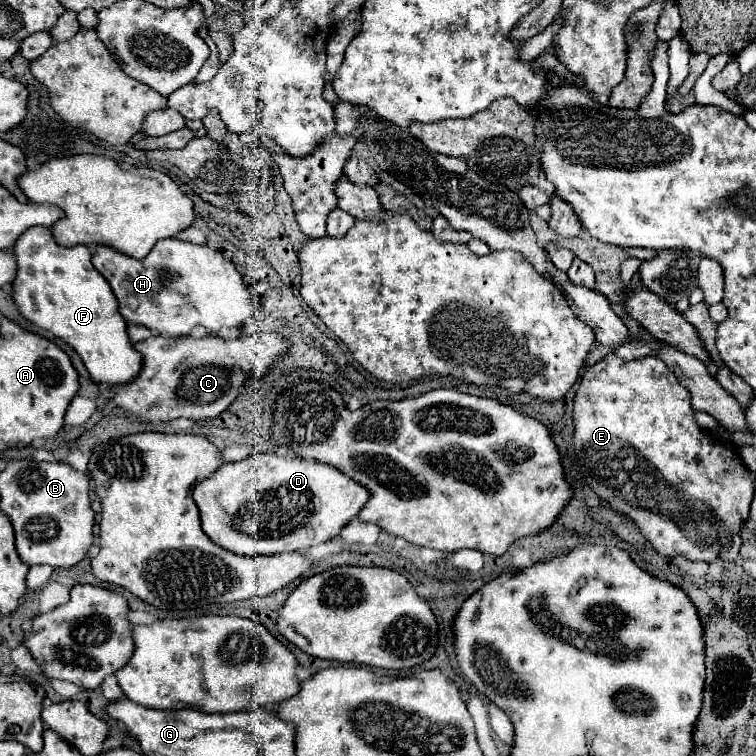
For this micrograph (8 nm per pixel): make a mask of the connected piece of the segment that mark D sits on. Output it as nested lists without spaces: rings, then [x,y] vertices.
[[[257,453],[243,461],[221,465],[215,473],[195,485],[193,499],[199,507],[201,529],[213,543],[235,555],[277,555],[303,551],[337,537],[339,531],[367,503],[367,493],[369,491],[365,487],[361,487],[335,467],[305,459],[285,459],[277,455]]]

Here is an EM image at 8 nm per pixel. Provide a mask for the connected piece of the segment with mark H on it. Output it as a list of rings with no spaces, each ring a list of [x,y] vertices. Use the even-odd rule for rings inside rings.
[[[161,239],[155,243],[151,253],[145,259],[133,259],[125,253],[117,253],[109,245],[95,247],[93,267],[107,279],[117,301],[119,313],[131,325],[145,325],[151,331],[167,337],[183,337],[191,335],[197,325],[203,325],[207,333],[215,335],[221,327],[239,327],[243,325],[257,309],[259,299],[243,285],[239,271],[231,261],[227,261],[219,251],[207,245],[195,245],[179,239]]]

